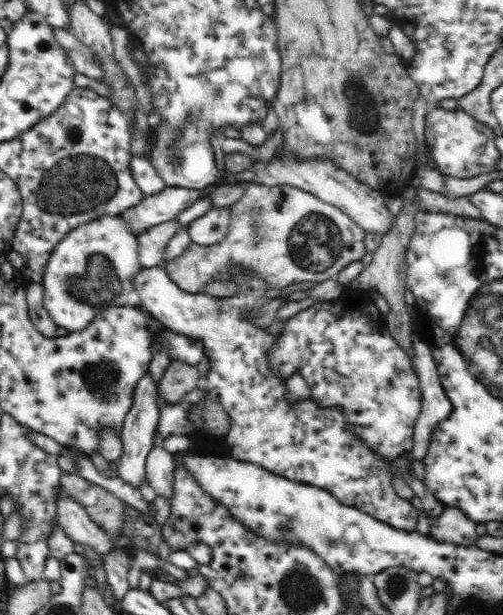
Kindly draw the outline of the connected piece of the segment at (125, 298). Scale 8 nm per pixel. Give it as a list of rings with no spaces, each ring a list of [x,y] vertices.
[[[121,214],[79,225],[53,249],[40,280],[44,289],[43,301],[54,327],[63,327],[69,333],[79,332],[103,309],[128,306],[135,277],[142,270],[137,237]]]

